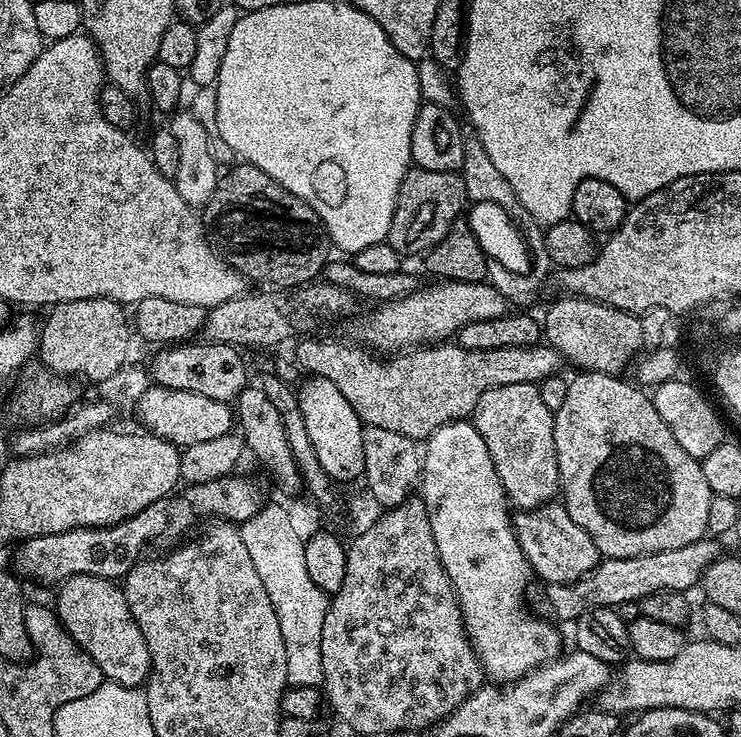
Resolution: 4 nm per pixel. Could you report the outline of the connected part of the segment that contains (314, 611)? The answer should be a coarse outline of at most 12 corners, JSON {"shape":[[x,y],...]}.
{"shape":[[271,502],[238,527],[278,617],[289,687],[321,685],[329,597]]}

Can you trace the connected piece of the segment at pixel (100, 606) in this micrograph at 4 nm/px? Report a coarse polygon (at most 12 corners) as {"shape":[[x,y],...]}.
{"shape":[[115,580],[59,585],[57,618],[105,681],[139,689],[152,659]]}

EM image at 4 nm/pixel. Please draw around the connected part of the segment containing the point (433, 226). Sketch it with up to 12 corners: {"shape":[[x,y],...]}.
{"shape":[[411,167],[386,243],[427,253],[469,203],[459,172]]}

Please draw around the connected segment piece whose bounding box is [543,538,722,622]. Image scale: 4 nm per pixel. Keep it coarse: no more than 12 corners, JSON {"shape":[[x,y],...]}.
{"shape":[[705,538],[601,559],[572,584],[547,585],[557,621],[591,608],[691,593],[722,554]]}

